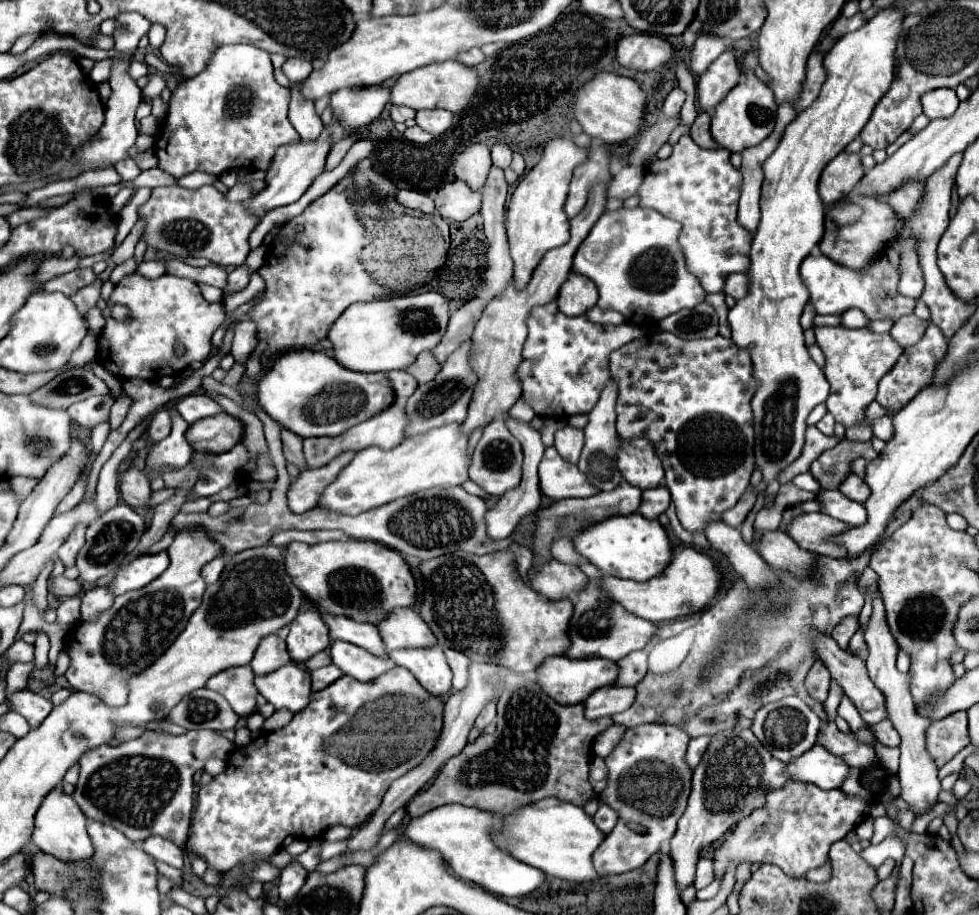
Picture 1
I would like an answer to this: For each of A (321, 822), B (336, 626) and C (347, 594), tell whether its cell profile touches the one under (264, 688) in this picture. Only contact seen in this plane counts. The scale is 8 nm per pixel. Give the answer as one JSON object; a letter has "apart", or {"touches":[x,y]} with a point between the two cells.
{"A":{"touches":[307,704]},"B":"apart","C":"apart"}

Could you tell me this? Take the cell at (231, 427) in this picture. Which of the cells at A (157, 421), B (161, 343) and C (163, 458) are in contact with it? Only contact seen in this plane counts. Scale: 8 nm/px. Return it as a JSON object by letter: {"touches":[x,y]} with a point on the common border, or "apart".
{"A":"apart","B":"apart","C":{"touches":[187,439]}}

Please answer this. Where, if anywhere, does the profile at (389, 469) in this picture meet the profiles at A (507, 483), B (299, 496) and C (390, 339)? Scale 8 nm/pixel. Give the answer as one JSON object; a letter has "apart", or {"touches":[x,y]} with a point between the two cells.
{"A":{"touches":[468,468]},"B":{"touches":[333,479]},"C":"apart"}

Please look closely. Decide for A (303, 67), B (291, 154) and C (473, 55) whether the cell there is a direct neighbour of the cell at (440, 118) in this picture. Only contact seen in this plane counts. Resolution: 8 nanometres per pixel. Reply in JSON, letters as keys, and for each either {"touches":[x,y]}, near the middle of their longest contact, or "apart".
{"A":"apart","B":"apart","C":"apart"}

